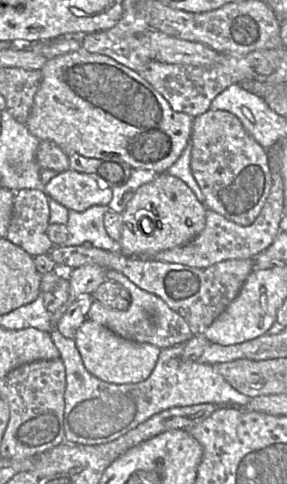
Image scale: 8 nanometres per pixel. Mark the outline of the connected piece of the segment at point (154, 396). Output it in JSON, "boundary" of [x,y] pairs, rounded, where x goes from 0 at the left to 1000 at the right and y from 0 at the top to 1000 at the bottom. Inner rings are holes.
{"boundary":[[[195,680],[174,696],[206,727],[206,740],[226,758],[230,802],[223,810],[223,913],[275,917],[362,917],[387,913],[467,886],[516,864],[603,841],[638,841],[704,833],[742,833],[763,839],[850,843],[871,820],[833,812],[749,764],[735,752],[690,746],[620,742],[634,715],[627,711],[561,721],[540,758],[512,783],[481,791],[376,791],[324,777],[293,756],[258,700],[226,698]]]}

